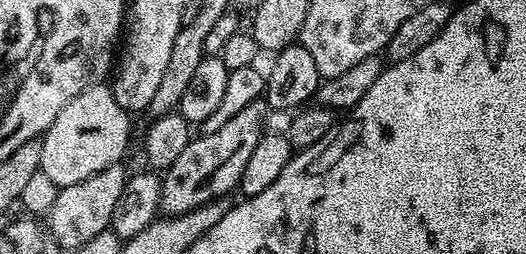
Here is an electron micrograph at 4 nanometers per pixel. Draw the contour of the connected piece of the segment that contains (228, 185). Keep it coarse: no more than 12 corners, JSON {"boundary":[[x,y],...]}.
{"boundary":[[246,104],[189,139],[165,171],[165,215],[223,199],[240,183],[270,111]]}

